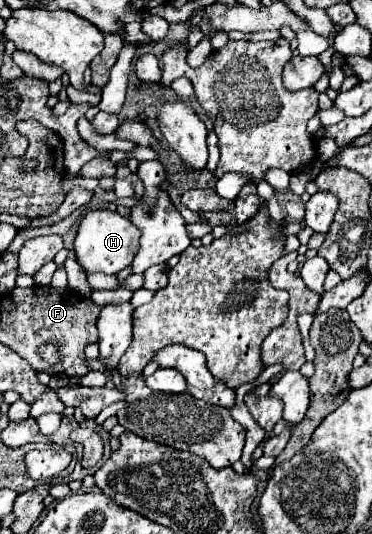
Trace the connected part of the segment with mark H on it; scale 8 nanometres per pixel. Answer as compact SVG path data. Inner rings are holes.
M97 208L81 218L77 238L73 242L73 250L77 262L87 274L95 274L95 272L117 274L123 268L131 266L131 260L137 252L137 240L139 240L139 230L131 224L129 218L107 208Z

